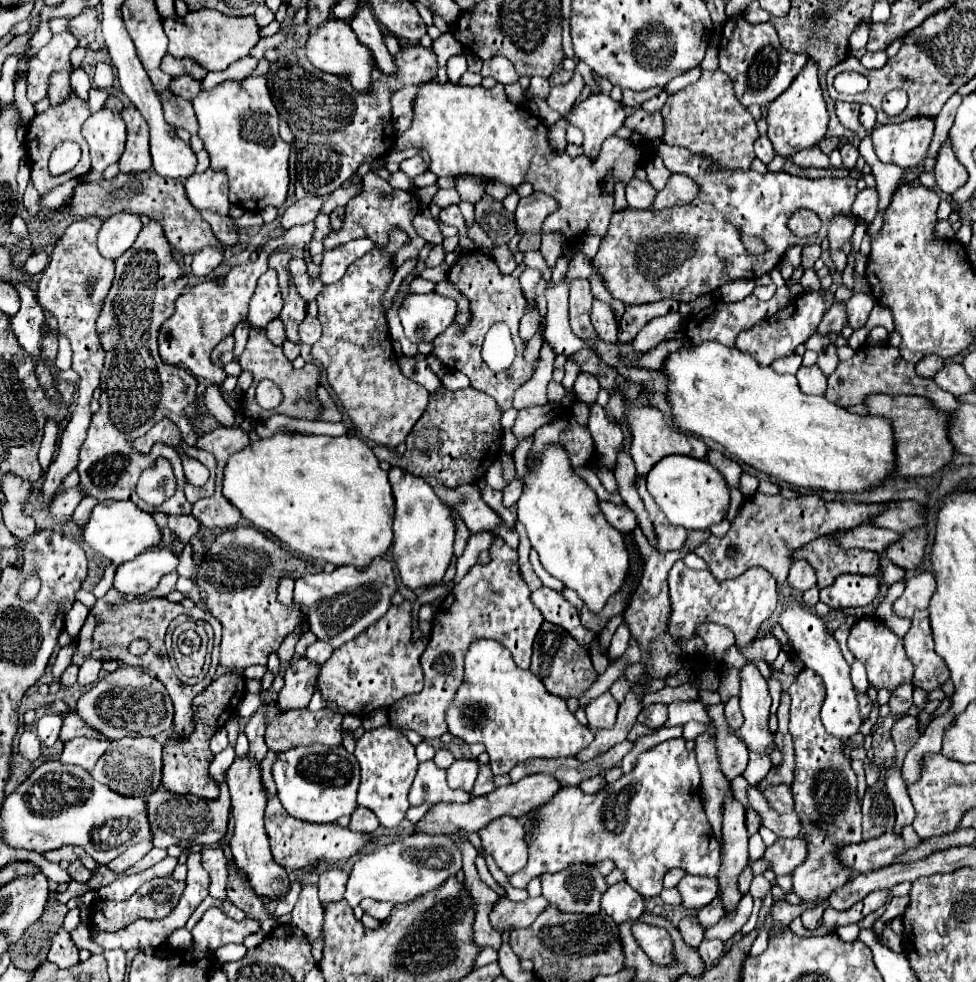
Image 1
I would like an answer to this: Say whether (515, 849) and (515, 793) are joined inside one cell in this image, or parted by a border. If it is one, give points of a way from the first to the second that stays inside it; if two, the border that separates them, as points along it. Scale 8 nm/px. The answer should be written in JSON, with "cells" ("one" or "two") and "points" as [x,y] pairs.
{"cells":"two","points":[[478,833],[486,824],[489,824],[496,818],[500,818],[500,816],[508,815],[522,819]]}

